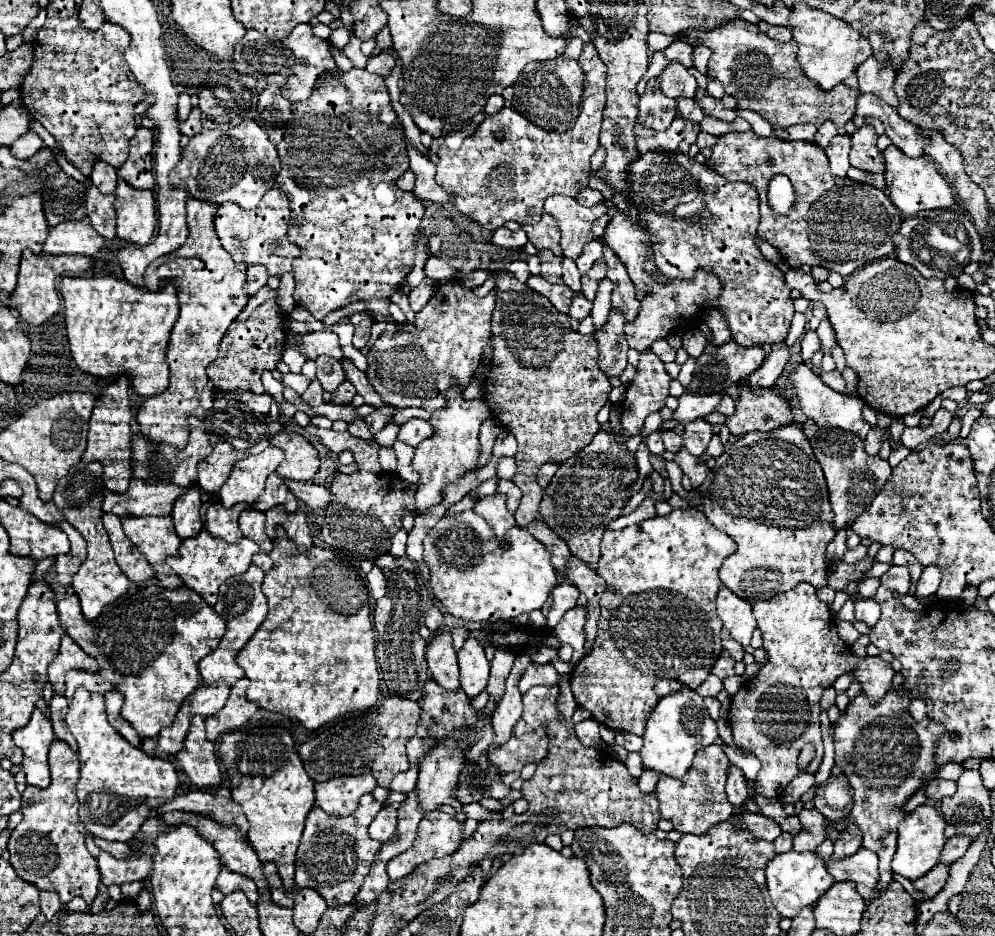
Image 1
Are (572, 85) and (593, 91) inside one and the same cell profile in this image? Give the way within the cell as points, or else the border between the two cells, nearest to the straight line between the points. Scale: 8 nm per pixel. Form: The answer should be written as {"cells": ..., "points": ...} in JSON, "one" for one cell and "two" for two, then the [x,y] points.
{"cells":"two","points":[[534,124],[537,127],[552,132],[565,132],[574,127],[580,115],[581,99],[585,86],[584,71],[580,68],[578,61]]}

